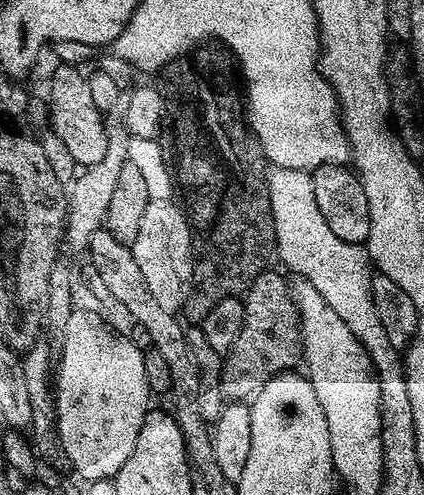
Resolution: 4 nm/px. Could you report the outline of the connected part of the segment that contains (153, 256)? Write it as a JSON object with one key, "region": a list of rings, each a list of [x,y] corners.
{"region":[[[173,199],[155,200],[148,202],[144,209],[144,218],[140,222],[140,231],[136,234],[138,244],[138,257],[136,266],[142,264],[140,274],[148,281],[148,290],[164,310],[175,314],[192,296],[194,283],[194,255],[190,252],[190,222],[186,219],[186,213],[175,203]]]}

